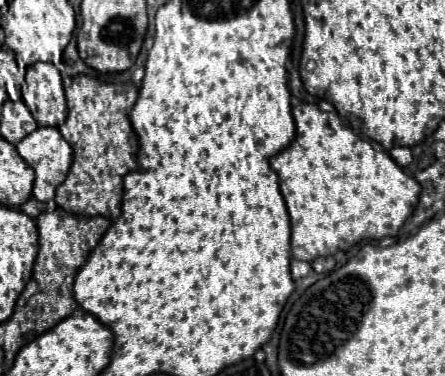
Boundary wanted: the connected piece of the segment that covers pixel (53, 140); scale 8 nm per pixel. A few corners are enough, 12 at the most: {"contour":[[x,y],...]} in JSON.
{"contour":[[39,126],[17,144],[35,170],[33,196],[55,198],[73,150],[53,126]]}

